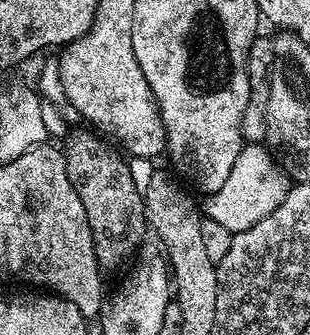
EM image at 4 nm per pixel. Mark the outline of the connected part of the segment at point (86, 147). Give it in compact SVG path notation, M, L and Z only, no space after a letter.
M88 133L92 134L76 134L69 140L68 146L63 147L64 159L70 184L74 184L74 192L78 192L78 200L82 200L86 208L86 220L94 236L98 264L101 271L109 272L118 269L145 245L144 230L146 232L149 229L149 222L141 187L131 175L121 151L109 145L99 133Z

